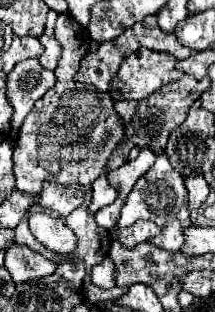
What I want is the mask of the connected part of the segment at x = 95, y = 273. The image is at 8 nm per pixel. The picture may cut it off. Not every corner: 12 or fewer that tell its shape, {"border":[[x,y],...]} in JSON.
{"border":[[111,258],[91,270],[91,280],[99,288],[115,286],[115,266]]}

